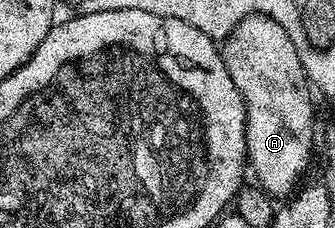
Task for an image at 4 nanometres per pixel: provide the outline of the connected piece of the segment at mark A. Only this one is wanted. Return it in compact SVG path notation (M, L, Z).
M250 17L240 22L232 34L221 41L222 61L232 74L232 82L242 95L246 107L246 159L249 171L254 171L257 187L271 198L286 198L299 187L298 179L310 162L314 150L314 104L310 101L311 85L306 79L306 71L292 46L292 38L269 17Z

